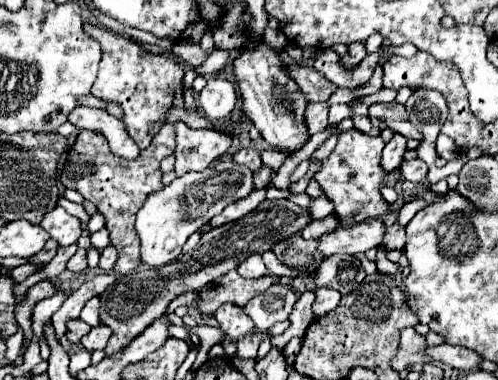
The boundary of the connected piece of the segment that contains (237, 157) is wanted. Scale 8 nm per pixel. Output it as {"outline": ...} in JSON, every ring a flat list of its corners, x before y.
{"outline":[[242,148,242,150,238,150,234,156,232,156,232,160,234,162,238,162,238,164,244,164,244,166,248,166,250,170,260,170,260,166,262,166,262,160,260,160,260,154,256,152,256,150,246,150,246,148]]}

